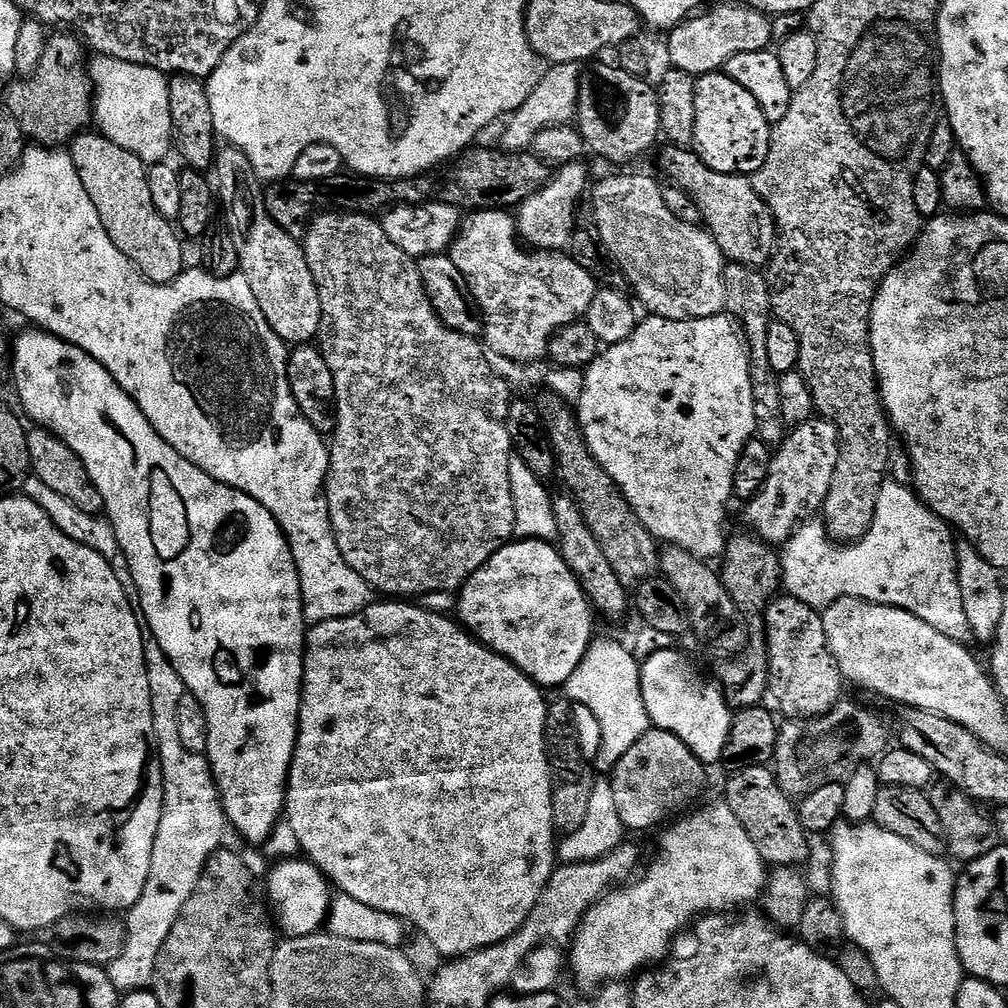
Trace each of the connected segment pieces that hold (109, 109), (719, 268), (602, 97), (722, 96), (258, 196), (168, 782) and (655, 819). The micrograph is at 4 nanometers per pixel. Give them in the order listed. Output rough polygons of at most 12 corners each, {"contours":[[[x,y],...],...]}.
{"contours":[[[92,59],[101,135],[149,166],[175,143],[169,77]],[[648,176],[591,189],[596,232],[651,315],[725,311],[726,257]],[[615,63],[581,79],[590,152],[624,164],[661,139],[660,98]],[[718,71],[697,79],[691,143],[710,170],[751,177],[773,125]],[[242,150],[216,192],[241,273],[286,344],[311,343],[322,304],[301,241],[272,218]],[[166,650],[144,653],[164,809],[126,946],[120,994],[153,987],[158,954],[225,843],[207,755],[178,734],[186,694]],[[653,727],[610,773],[629,833],[697,803],[705,765]]]}

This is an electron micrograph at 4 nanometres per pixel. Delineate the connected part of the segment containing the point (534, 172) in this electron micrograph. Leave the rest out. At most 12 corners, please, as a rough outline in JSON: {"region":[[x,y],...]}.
{"region":[[465,151],[443,203],[512,210],[548,185],[531,151]]}

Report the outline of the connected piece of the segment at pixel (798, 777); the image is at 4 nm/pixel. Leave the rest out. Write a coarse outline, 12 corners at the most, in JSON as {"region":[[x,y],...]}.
{"region":[[844,698],[780,724],[776,781],[803,798],[884,756],[887,722]]}

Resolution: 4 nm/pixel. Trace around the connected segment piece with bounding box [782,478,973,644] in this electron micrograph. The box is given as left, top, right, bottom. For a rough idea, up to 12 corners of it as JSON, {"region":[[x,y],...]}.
{"region":[[885,479],[861,540],[812,518],[782,548],[787,595],[906,610],[973,639],[954,532]]}

